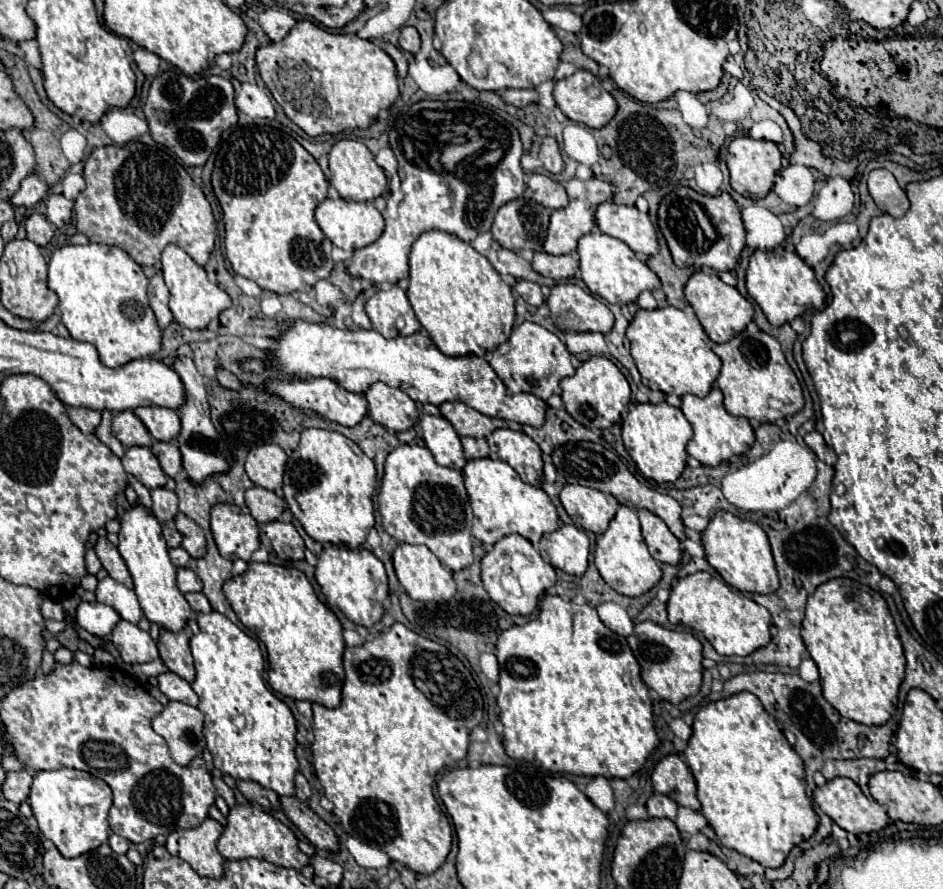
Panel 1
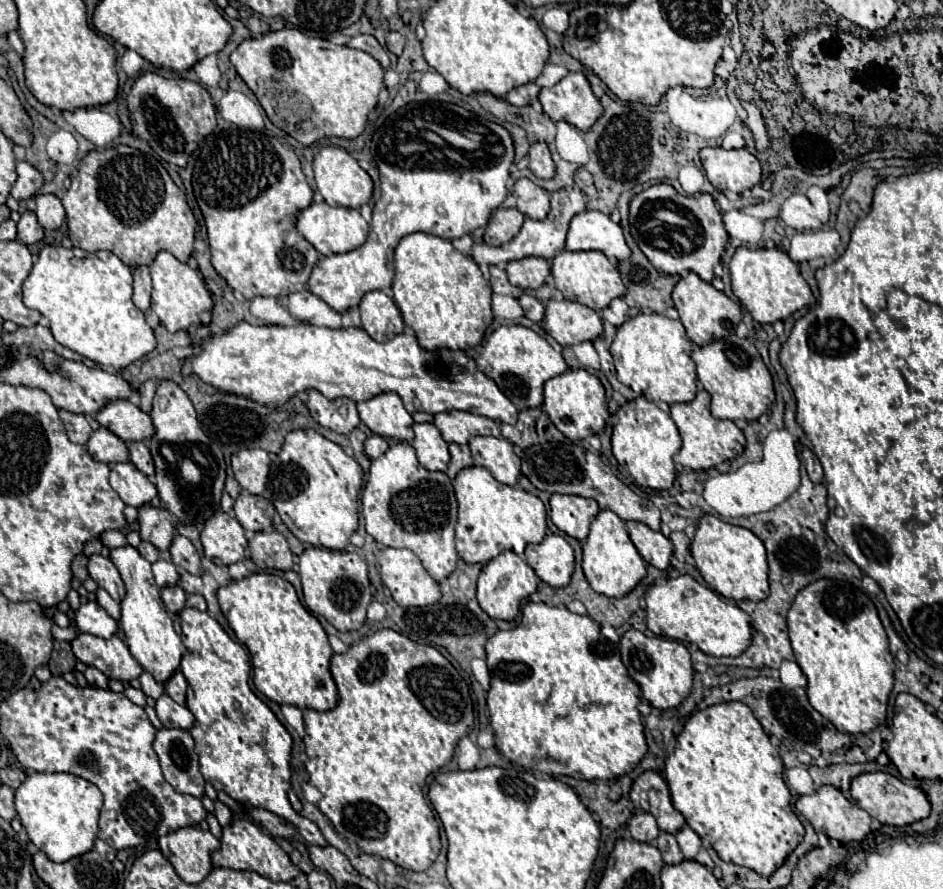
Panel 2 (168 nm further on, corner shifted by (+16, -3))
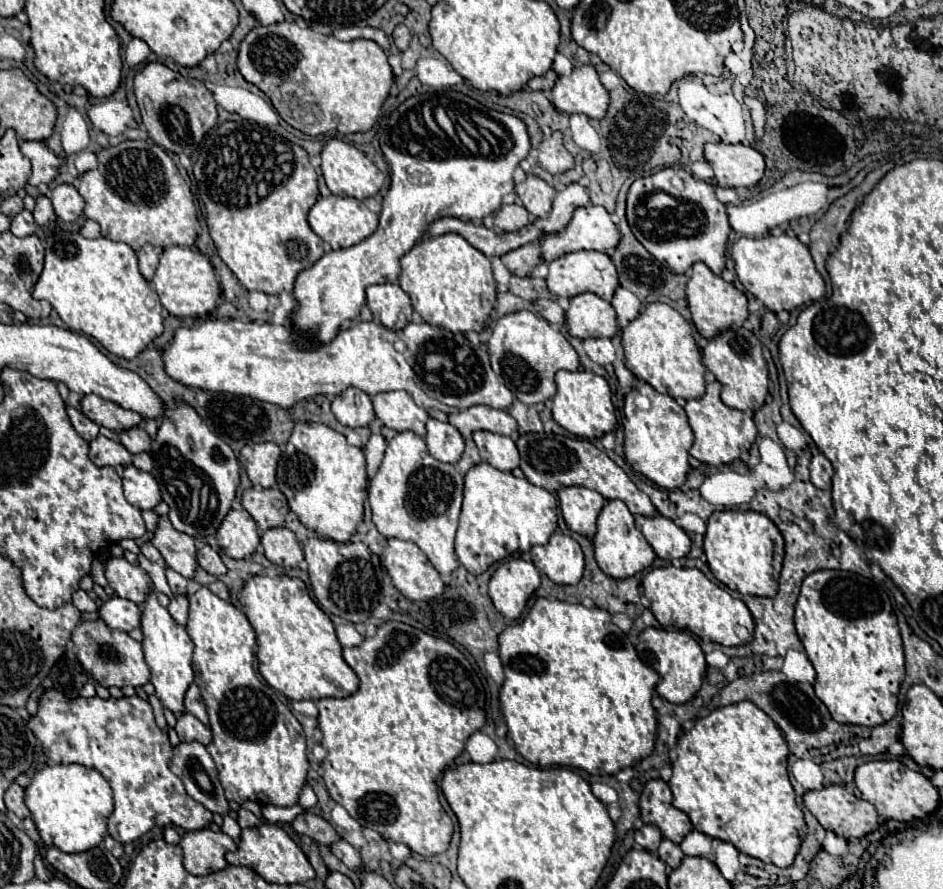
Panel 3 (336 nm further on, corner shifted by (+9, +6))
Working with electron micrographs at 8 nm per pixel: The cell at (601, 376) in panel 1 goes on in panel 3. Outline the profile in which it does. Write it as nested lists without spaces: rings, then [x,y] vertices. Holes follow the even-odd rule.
[[[559,370],[555,376],[557,392],[553,396],[553,420],[561,424],[565,430],[579,438],[599,438],[605,432],[611,432],[615,428],[615,408],[611,402],[611,388],[607,380],[599,374],[587,372],[587,370]]]

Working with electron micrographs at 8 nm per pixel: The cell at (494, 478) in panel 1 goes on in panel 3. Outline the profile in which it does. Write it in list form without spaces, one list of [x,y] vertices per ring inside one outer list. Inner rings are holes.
[[[487,462],[475,464],[465,474],[465,498],[455,538],[459,562],[473,574],[485,572],[493,562],[515,552],[527,552],[535,544],[545,544],[557,526],[557,500],[545,488],[533,486],[527,478],[515,478]]]

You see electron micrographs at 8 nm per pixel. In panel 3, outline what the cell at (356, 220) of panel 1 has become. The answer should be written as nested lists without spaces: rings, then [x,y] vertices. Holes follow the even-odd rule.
[[[319,194],[319,200],[315,202],[315,206],[309,210],[309,226],[311,230],[323,240],[327,242],[333,250],[339,248],[349,248],[361,240],[365,240],[367,236],[371,236],[377,226],[379,226],[379,216],[373,214],[361,200],[357,198],[341,198],[333,194],[328,197],[322,197]]]

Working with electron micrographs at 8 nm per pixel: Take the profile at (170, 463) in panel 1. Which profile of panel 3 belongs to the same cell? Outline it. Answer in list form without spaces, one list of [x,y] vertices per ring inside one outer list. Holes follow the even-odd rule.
[[[131,428],[123,430],[119,436],[121,444],[131,452],[131,454],[141,454],[141,452],[151,452],[151,438],[145,432],[145,428]]]

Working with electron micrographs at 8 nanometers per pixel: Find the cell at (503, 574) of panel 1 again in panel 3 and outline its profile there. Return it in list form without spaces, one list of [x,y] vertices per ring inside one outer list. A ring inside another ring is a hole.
[[[511,558],[499,564],[489,580],[489,596],[495,608],[509,620],[517,620],[529,596],[541,586],[541,574],[533,562]]]

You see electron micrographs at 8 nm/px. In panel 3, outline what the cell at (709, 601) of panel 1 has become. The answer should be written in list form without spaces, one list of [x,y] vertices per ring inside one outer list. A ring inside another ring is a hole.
[[[653,568],[643,578],[645,596],[651,600],[651,612],[663,628],[675,628],[693,632],[699,638],[709,638],[721,646],[741,646],[745,640],[737,636],[737,626],[745,626],[749,630],[749,640],[753,638],[753,616],[743,600],[733,598],[729,592],[713,584],[703,572],[697,568]]]

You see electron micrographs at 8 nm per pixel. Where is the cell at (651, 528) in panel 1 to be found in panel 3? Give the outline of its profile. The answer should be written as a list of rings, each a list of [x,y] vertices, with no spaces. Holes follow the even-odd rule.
[[[657,514],[653,518],[635,516],[637,528],[643,532],[655,554],[663,560],[685,558],[691,548],[691,538],[673,520]]]

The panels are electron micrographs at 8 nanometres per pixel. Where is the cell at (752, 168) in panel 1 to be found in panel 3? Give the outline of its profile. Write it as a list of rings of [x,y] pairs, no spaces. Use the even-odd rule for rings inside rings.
[[[705,144],[705,158],[715,170],[719,186],[755,186],[765,172],[765,160],[761,152],[745,144]]]

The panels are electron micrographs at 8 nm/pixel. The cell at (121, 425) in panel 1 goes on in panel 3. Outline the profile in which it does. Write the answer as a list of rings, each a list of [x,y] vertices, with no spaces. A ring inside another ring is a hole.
[[[103,434],[89,442],[89,454],[97,466],[127,466],[133,460],[133,454],[121,442]]]

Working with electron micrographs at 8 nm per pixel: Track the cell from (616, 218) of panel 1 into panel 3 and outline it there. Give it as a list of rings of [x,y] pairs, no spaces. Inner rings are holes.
[[[583,206],[575,210],[569,226],[559,234],[541,238],[543,260],[551,262],[567,252],[615,248],[621,242],[621,230],[613,224],[611,214],[603,206]]]

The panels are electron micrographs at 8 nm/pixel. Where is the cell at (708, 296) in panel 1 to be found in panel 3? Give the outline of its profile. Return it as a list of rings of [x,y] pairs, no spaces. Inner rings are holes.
[[[703,262],[693,264],[685,292],[687,292],[689,310],[691,310],[691,320],[697,328],[697,332],[701,336],[705,336],[707,340],[715,338],[723,330],[739,328],[749,314],[747,312],[747,296],[741,290],[737,290],[731,282],[725,282],[721,276],[715,276]]]

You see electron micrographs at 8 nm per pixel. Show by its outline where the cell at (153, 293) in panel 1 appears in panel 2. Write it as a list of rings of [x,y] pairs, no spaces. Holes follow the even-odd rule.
[[[140,265],[134,269],[134,305],[142,311],[148,311],[150,307],[150,291],[152,291],[152,279],[146,265]]]

